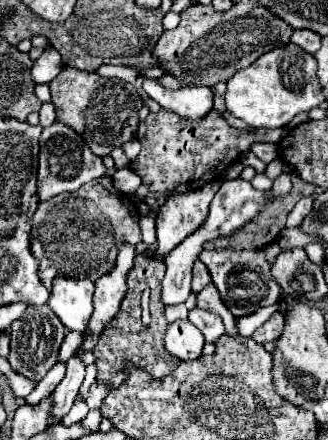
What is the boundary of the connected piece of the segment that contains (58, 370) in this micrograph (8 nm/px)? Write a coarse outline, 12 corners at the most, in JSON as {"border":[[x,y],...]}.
{"border":[[57,363],[25,399],[37,405],[65,377],[65,363]]}

